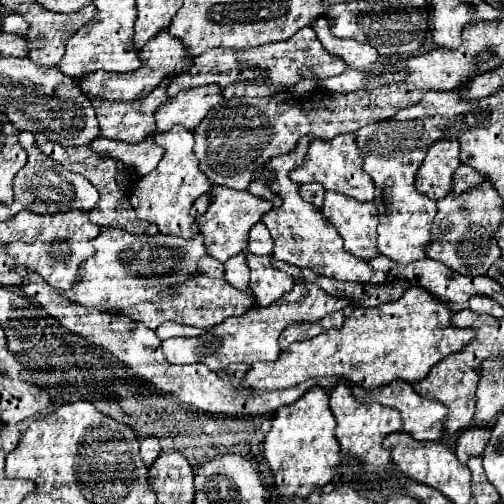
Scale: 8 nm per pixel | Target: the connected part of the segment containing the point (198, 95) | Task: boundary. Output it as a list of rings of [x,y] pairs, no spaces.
[[[204,85],[190,91],[182,91],[174,99],[156,111],[156,131],[168,131],[172,125],[180,123],[186,129],[196,129],[200,121],[224,101],[218,85]]]

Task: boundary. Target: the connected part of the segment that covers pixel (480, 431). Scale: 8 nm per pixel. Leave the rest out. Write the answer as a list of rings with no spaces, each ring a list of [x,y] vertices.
[[[470,427],[458,433],[456,439],[456,455],[466,465],[468,457],[482,455],[486,447],[486,439],[490,437],[490,427]]]

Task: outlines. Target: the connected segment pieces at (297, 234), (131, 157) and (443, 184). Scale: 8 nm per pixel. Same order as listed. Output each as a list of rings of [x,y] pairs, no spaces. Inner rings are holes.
[[[304,135],[298,141],[298,145],[294,147],[294,151],[290,151],[286,155],[278,155],[260,167],[262,175],[270,175],[270,179],[264,179],[264,177],[258,177],[258,179],[262,179],[270,187],[270,191],[282,199],[282,205],[278,209],[272,209],[262,217],[264,225],[268,227],[270,235],[274,239],[274,251],[272,251],[274,259],[296,265],[300,269],[312,269],[318,275],[326,275],[326,277],[340,279],[340,281],[374,283],[374,285],[384,283],[386,275],[382,271],[372,269],[366,261],[344,251],[342,237],[338,235],[338,231],[334,231],[334,227],[328,227],[322,219],[322,213],[312,203],[306,203],[298,195],[298,185],[290,179],[290,171],[294,171],[296,167],[300,167],[304,163],[310,141],[312,141],[312,137]]]
[[[96,137],[90,143],[90,149],[96,155],[102,155],[102,157],[114,159],[116,163],[124,163],[126,167],[132,167],[140,177],[154,171],[158,161],[162,159],[162,147],[158,147],[150,137],[146,137],[138,145],[118,143],[118,141],[112,141],[112,139]]]
[[[438,139],[430,145],[426,159],[416,173],[416,189],[438,201],[452,191],[454,173],[460,163],[460,141]]]

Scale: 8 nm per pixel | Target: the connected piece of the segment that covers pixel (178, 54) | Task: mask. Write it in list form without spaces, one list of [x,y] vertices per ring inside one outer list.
[[[168,29],[158,31],[142,49],[142,67],[134,73],[106,73],[106,71],[98,71],[94,75],[84,75],[78,79],[78,83],[82,83],[82,93],[92,99],[92,97],[104,97],[110,101],[132,101],[132,99],[142,99],[146,97],[154,87],[158,87],[158,83],[166,81],[166,79],[174,79],[178,75],[182,75],[184,71],[190,71],[190,65],[194,63],[194,59],[190,57],[190,53],[186,51],[186,47],[182,45],[180,39],[174,39],[174,35],[168,33]]]

